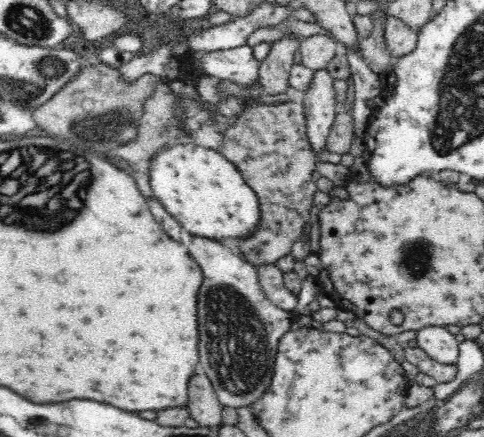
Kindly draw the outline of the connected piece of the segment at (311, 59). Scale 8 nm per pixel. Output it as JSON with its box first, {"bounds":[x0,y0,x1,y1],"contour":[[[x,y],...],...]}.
{"bounds":[300,34,337,70],"contour":[[[324,34],[306,37],[300,44],[300,62],[311,70],[324,70],[336,54],[337,41]]]}

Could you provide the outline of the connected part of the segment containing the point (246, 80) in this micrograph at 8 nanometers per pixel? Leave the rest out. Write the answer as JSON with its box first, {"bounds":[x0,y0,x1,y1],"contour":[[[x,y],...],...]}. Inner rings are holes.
{"bounds":[195,46,258,86],"contour":[[[236,46],[228,50],[200,51],[195,55],[205,75],[232,80],[250,86],[258,80],[258,66],[252,58],[252,47]]]}

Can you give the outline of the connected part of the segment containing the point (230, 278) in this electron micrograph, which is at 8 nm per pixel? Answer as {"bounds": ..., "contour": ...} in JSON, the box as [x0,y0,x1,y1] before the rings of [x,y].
{"bounds":[184,233,292,408],"contour":[[[194,233],[186,234],[184,241],[191,260],[203,276],[197,290],[200,366],[206,370],[222,405],[232,408],[248,406],[262,395],[270,384],[277,344],[279,338],[290,329],[292,313],[269,302],[261,289],[257,268],[236,256],[228,246],[220,243],[220,240]]]}

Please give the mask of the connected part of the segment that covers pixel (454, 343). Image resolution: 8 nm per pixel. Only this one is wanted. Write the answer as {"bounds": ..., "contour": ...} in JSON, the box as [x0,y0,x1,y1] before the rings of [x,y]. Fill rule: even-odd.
{"bounds":[417,327,459,364],"contour":[[[425,327],[417,331],[417,345],[440,364],[456,364],[459,358],[459,343],[444,327]]]}

